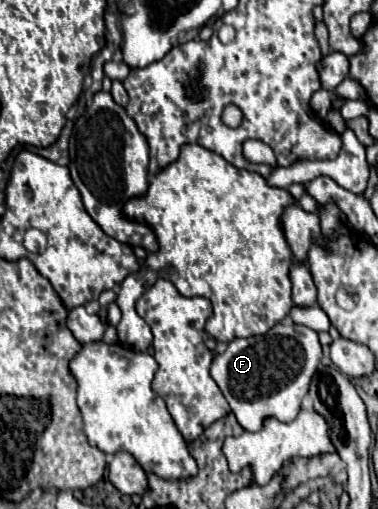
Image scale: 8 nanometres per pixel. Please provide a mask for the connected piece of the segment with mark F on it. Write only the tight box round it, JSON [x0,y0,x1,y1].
[210,323,322,431]

